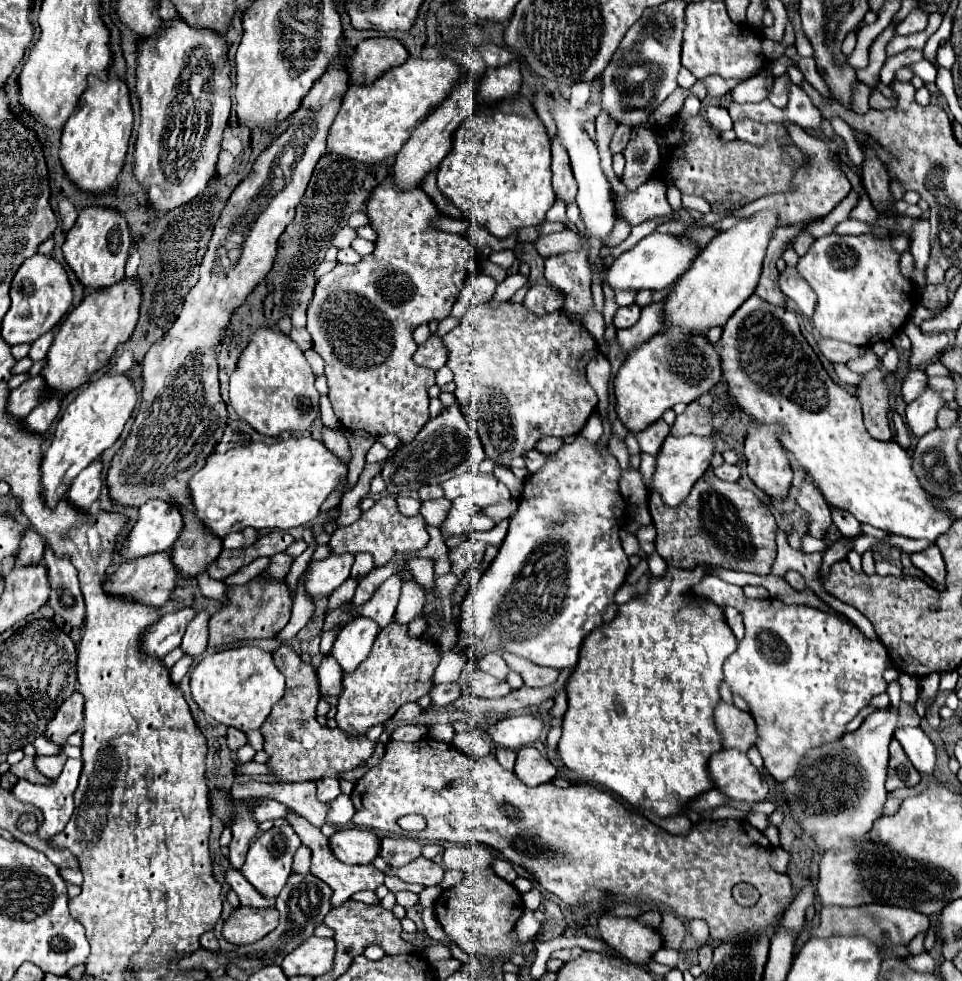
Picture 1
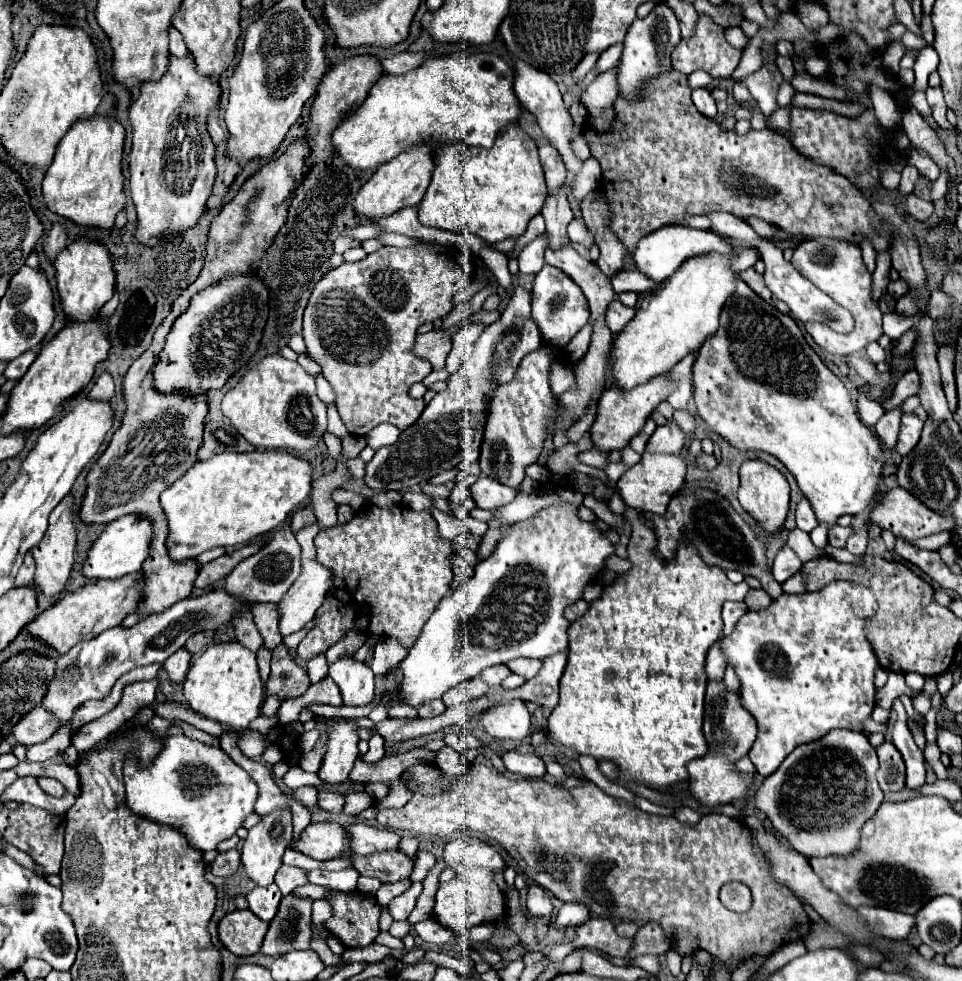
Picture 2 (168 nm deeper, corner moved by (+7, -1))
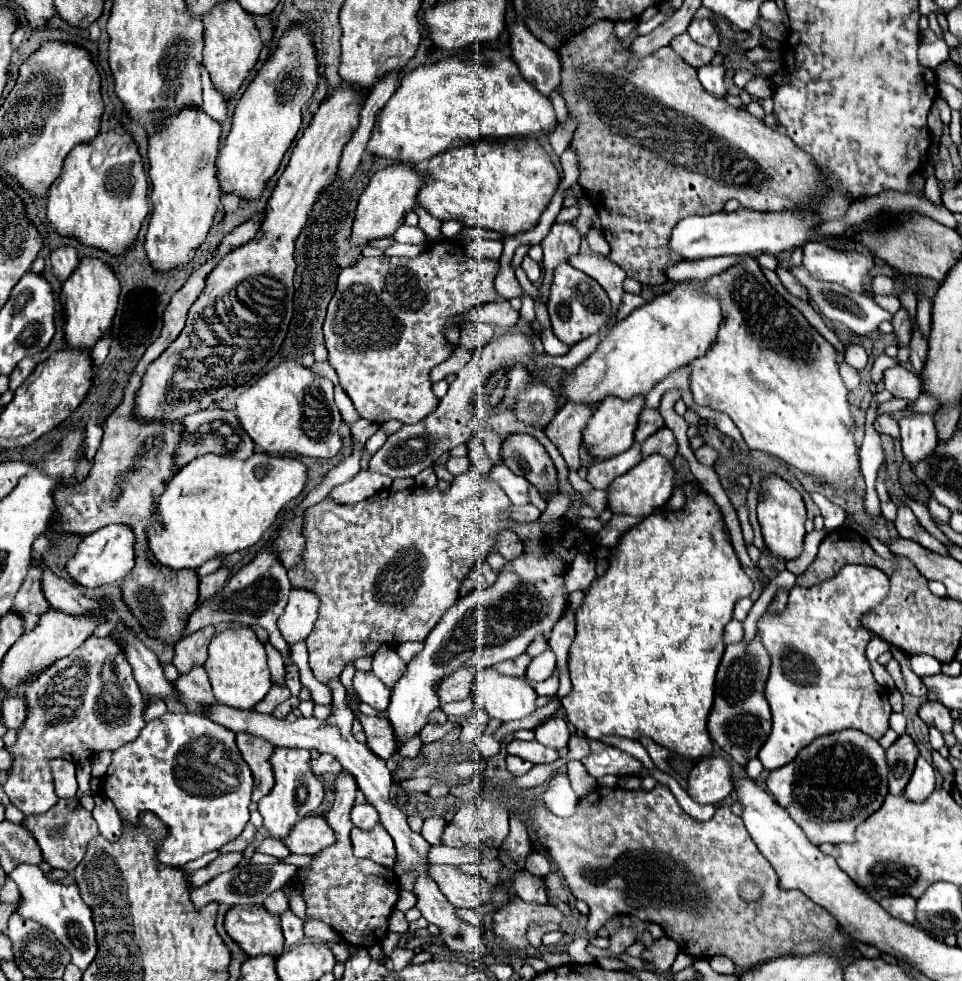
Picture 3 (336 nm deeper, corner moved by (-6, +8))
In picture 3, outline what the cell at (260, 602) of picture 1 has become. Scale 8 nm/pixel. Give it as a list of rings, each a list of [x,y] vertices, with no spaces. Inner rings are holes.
[[[204,627],[188,637],[182,637],[176,643],[176,655],[174,655],[174,665],[178,669],[178,673],[188,673],[194,665],[204,665],[206,661],[206,651],[208,651],[208,643],[214,637],[214,627]]]

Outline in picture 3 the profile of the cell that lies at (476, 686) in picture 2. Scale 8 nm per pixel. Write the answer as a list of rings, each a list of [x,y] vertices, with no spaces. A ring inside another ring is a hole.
[[[458,669],[452,675],[448,675],[438,687],[440,703],[452,703],[452,701],[466,699],[472,693],[472,683],[476,675],[480,675],[478,669]]]

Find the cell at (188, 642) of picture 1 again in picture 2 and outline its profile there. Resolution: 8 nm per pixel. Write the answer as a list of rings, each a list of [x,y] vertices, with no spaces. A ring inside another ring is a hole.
[[[181,648],[173,656],[169,656],[163,664],[163,668],[169,674],[169,682],[175,686],[181,686],[185,682],[185,674],[187,674],[189,664],[191,664],[191,654],[185,648]]]

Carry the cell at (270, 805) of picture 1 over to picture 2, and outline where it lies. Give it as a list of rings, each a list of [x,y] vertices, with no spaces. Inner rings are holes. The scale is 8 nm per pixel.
[[[183,734],[163,736],[161,738],[161,752],[153,758],[149,766],[141,766],[135,760],[135,754],[127,754],[123,766],[123,780],[125,780],[125,804],[137,816],[143,816],[157,824],[169,824],[185,834],[191,848],[199,852],[215,850],[219,842],[231,838],[235,830],[241,826],[243,818],[253,812],[253,804],[257,800],[255,782],[239,768],[219,746],[211,746],[199,740],[191,740]]]

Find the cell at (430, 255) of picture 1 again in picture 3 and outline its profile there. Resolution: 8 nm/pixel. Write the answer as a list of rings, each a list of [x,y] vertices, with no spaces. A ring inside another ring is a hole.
[[[456,241],[430,243],[418,257],[364,257],[358,263],[346,267],[338,275],[336,293],[328,305],[324,321],[324,345],[314,347],[316,359],[326,359],[336,369],[340,385],[352,399],[358,415],[372,423],[384,423],[398,419],[406,425],[422,421],[438,407],[438,399],[432,393],[428,379],[432,367],[446,361],[454,347],[444,337],[444,325],[450,317],[466,313],[478,305],[490,301],[502,301],[494,291],[494,277],[498,263],[490,259],[472,259],[464,255],[462,245]]]

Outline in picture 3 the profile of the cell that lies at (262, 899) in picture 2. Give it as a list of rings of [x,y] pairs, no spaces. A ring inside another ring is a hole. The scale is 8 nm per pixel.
[[[292,909],[284,911],[280,915],[280,921],[282,921],[282,929],[284,929],[284,937],[286,937],[286,945],[296,945],[304,939],[304,933],[302,933],[302,919],[294,915]]]

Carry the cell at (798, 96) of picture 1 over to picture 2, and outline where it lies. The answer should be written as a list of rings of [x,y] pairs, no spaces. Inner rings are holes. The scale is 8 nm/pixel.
[[[761,68],[761,70],[753,72],[751,76],[745,76],[739,80],[741,84],[745,84],[749,88],[751,96],[757,100],[757,104],[765,116],[773,114],[777,108],[777,102],[775,102],[777,92],[771,88],[771,78],[773,78],[771,72],[767,68]]]

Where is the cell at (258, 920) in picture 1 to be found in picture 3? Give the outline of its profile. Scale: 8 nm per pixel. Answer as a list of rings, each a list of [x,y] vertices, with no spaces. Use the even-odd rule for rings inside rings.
[[[262,905],[230,907],[230,911],[226,913],[224,929],[250,957],[278,957],[284,951],[280,919],[278,915],[266,911]]]

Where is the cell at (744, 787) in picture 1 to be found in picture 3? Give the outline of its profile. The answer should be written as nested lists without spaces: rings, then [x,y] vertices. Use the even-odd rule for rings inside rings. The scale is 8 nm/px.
[[[724,757],[700,759],[688,777],[688,795],[698,803],[718,803],[734,791],[734,769]]]

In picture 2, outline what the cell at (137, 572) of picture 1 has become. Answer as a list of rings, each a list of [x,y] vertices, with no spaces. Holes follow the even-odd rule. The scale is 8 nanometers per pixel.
[[[139,574],[135,576],[123,576],[119,580],[99,580],[89,582],[87,586],[65,594],[55,606],[43,610],[39,616],[35,616],[27,624],[27,632],[31,638],[41,640],[45,646],[55,648],[59,654],[65,654],[75,644],[83,640],[93,640],[103,630],[119,626],[121,620],[135,610],[135,604],[139,600],[139,588],[141,580]]]

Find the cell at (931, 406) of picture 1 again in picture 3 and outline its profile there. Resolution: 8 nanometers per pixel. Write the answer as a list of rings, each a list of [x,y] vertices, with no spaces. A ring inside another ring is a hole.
[[[910,413],[898,421],[902,435],[902,451],[910,465],[924,459],[928,453],[936,449],[938,433],[934,427],[932,415],[926,413]]]

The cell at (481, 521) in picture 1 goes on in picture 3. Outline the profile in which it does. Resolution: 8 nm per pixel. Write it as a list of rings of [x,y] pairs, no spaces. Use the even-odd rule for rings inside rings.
[[[526,503],[522,507],[510,507],[510,517],[516,521],[536,521],[540,517],[540,511],[534,505]]]

